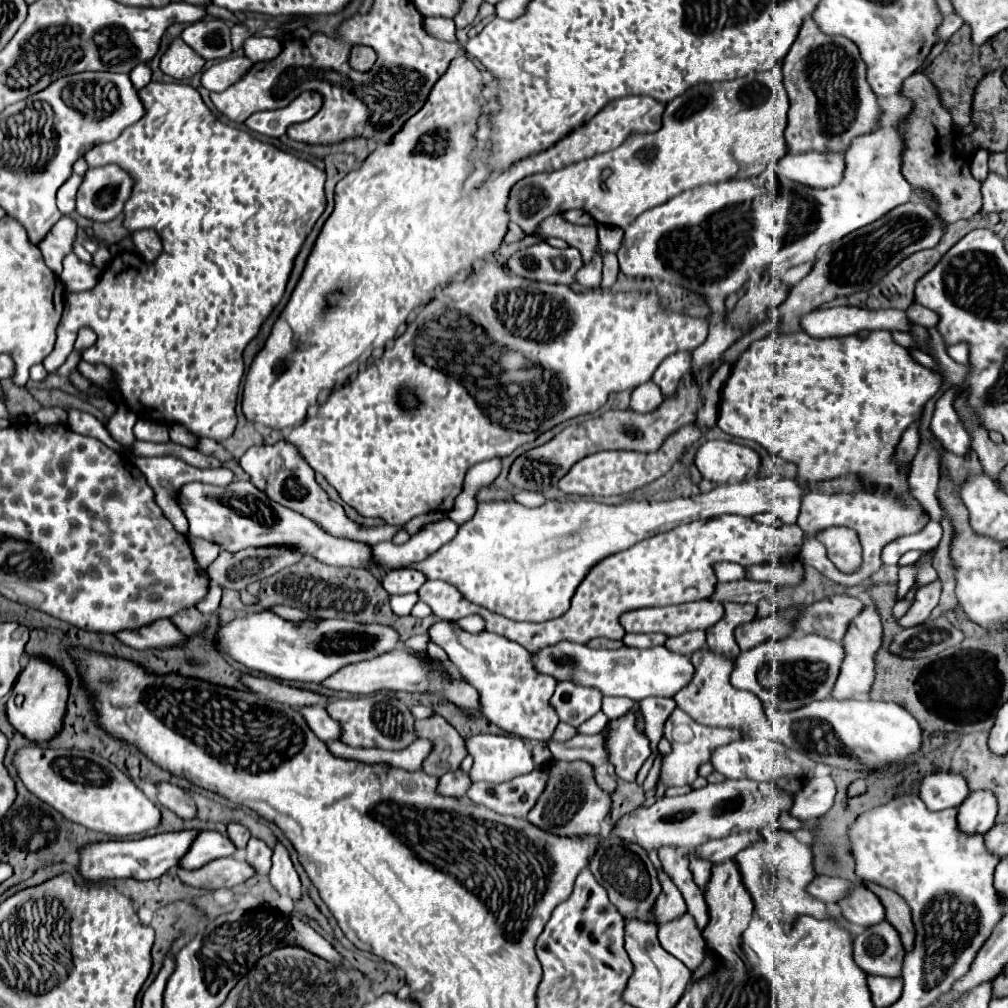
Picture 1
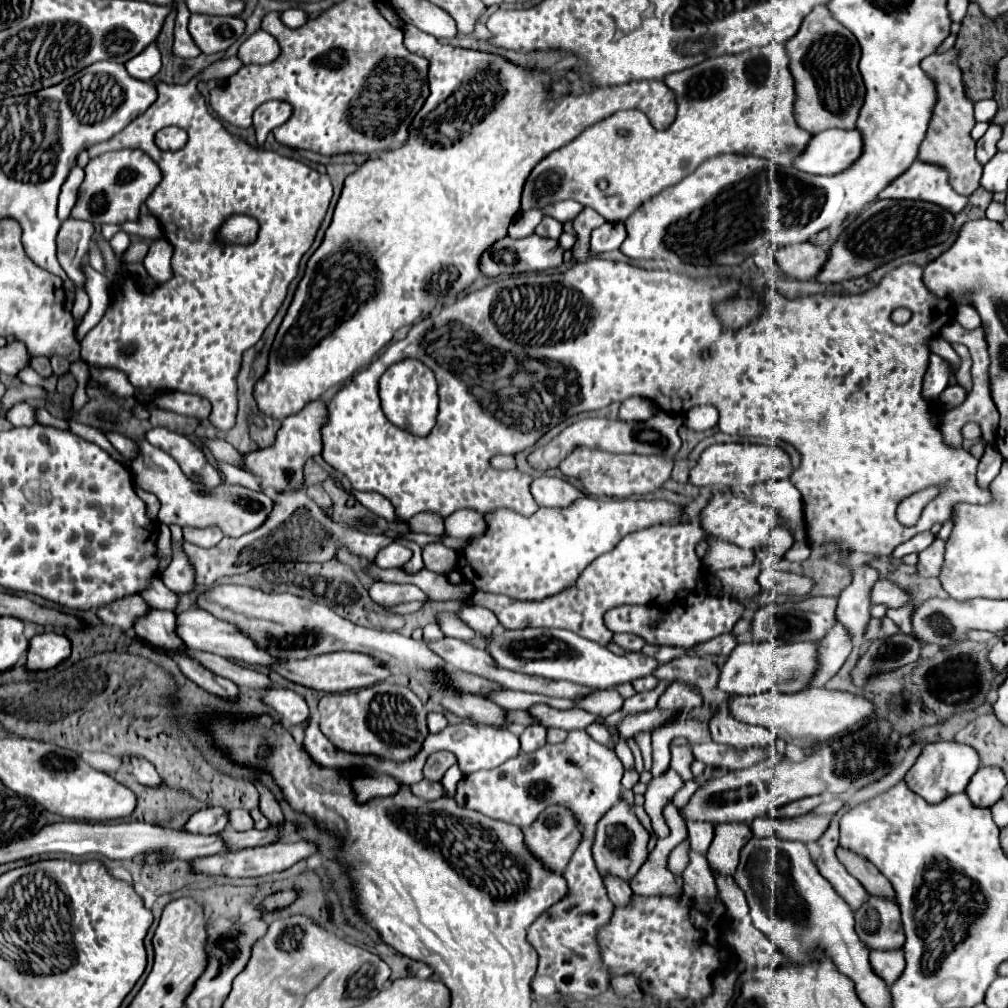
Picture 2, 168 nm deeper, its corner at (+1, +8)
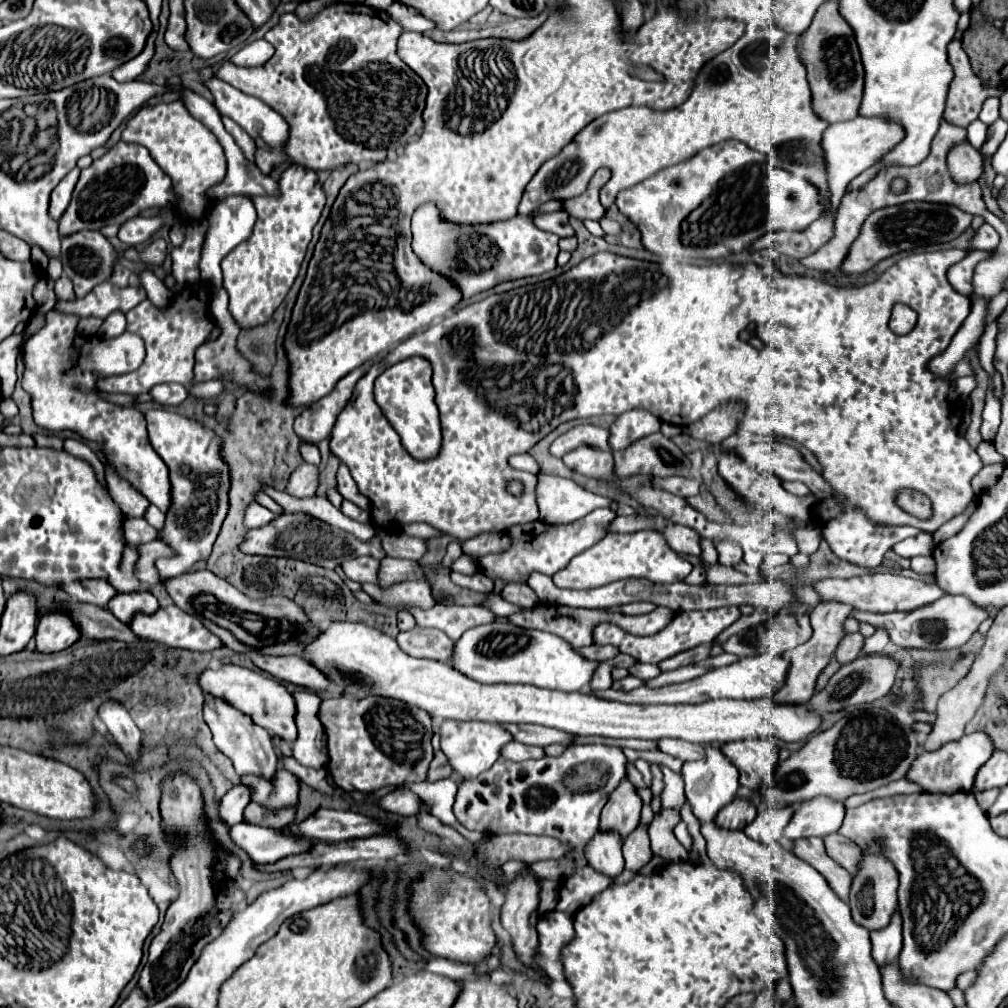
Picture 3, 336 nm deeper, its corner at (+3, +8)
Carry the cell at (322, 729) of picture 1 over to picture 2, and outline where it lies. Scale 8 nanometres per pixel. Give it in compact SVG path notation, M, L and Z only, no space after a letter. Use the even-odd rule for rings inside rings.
M267 688L261 696L263 704L271 710L275 710L281 718L285 718L291 724L301 724L309 718L309 708L303 696L289 688Z

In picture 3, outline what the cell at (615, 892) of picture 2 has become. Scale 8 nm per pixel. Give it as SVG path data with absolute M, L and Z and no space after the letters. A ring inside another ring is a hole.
M597 832L597 836L589 842L587 848L589 866L611 880L615 880L623 872L623 854L621 854L621 840L613 836L613 832Z

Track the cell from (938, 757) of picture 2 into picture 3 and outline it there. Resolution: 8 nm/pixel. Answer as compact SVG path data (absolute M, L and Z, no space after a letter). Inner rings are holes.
M973 732L973 734L967 734L967 736L963 736L955 742L943 744L935 752L921 752L913 760L913 764L911 764L905 778L909 782L919 784L925 792L935 792L935 794L967 792L973 786L977 770L989 760L991 754L993 754L993 744L991 744L989 736L985 736L983 732Z

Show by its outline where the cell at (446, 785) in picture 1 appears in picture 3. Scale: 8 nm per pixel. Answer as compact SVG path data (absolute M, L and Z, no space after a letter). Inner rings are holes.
M397 788L395 792L383 796L379 800L379 806L387 812L395 812L395 814L405 814L405 816L413 816L417 814L417 810L421 808L421 798L417 794L413 794L411 790L403 790Z

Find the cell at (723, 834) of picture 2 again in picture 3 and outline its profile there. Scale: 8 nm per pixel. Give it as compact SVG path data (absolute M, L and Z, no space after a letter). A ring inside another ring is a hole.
M735 798L733 804L725 806L717 814L715 824L725 830L743 830L745 826L749 826L753 822L755 816L757 816L755 804L749 804L749 800L745 800L745 798Z

